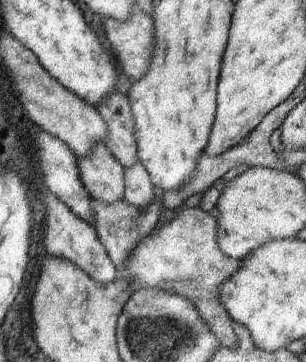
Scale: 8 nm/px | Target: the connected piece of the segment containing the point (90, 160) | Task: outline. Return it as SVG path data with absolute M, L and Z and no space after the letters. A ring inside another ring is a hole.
M98 141L89 150L89 156L74 156L82 184L92 198L104 203L123 199L123 166L104 143Z

